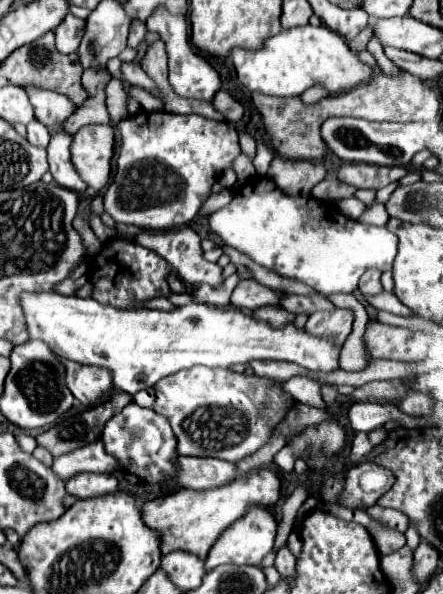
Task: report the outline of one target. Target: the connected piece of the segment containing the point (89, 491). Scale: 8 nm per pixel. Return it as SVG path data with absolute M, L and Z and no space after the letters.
M82 473L66 481L66 491L78 499L104 497L108 493L116 493L118 481L112 473Z

